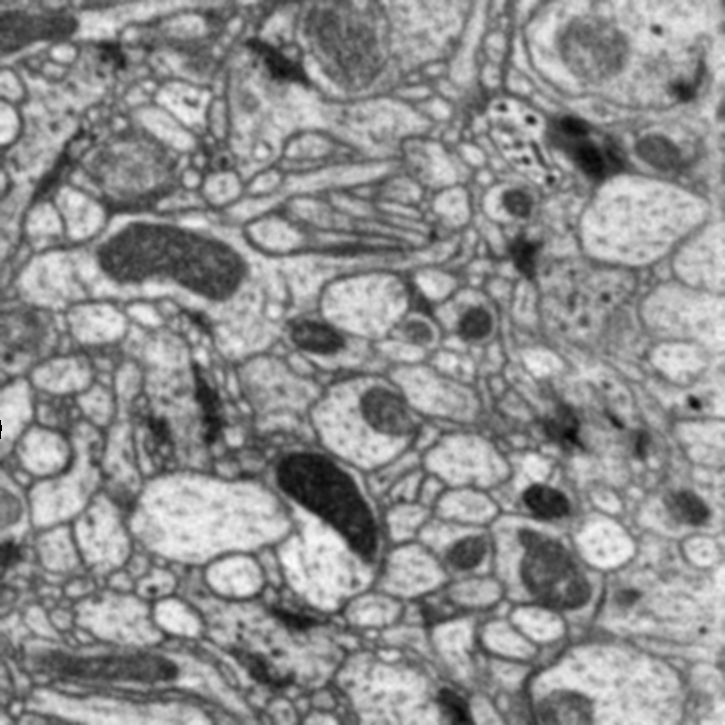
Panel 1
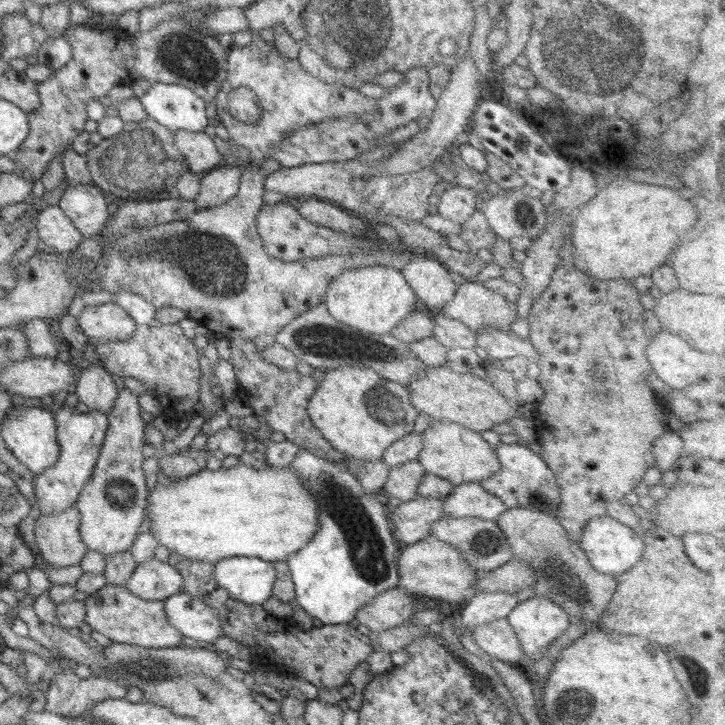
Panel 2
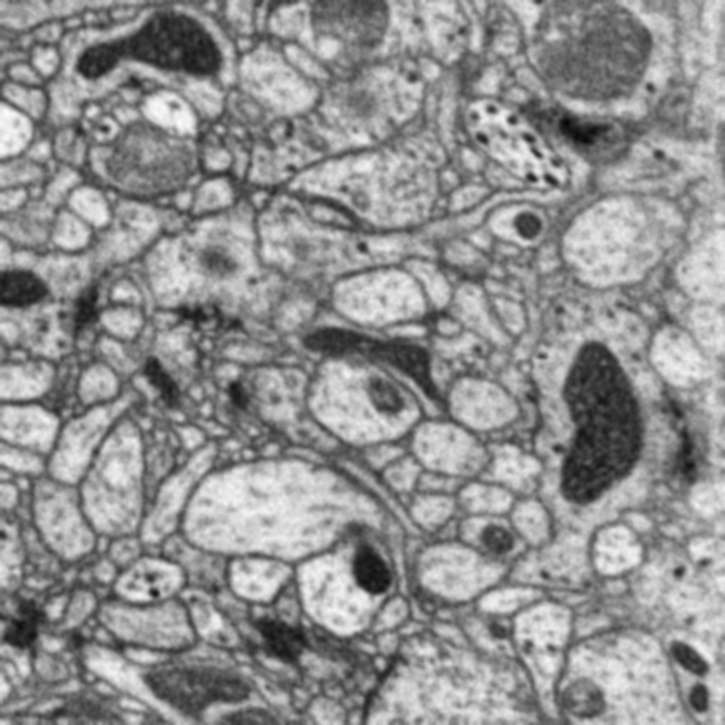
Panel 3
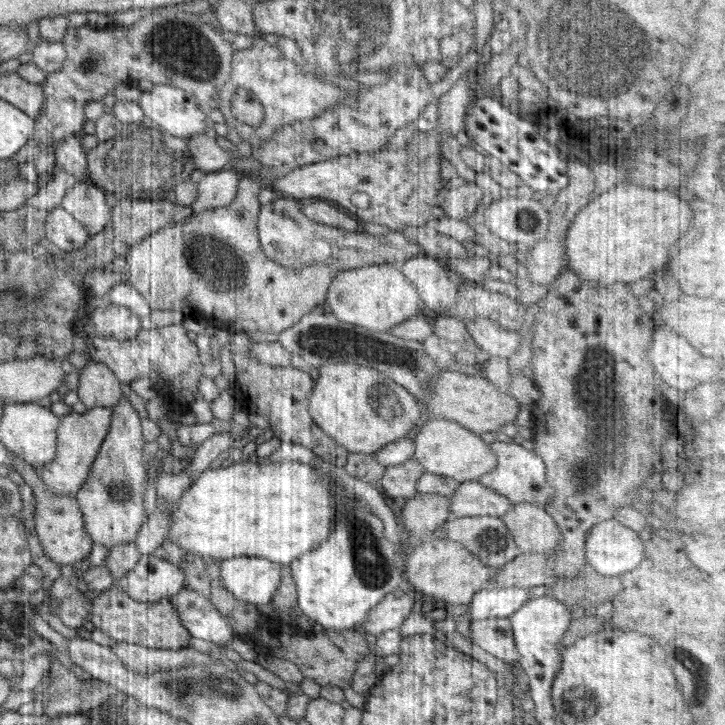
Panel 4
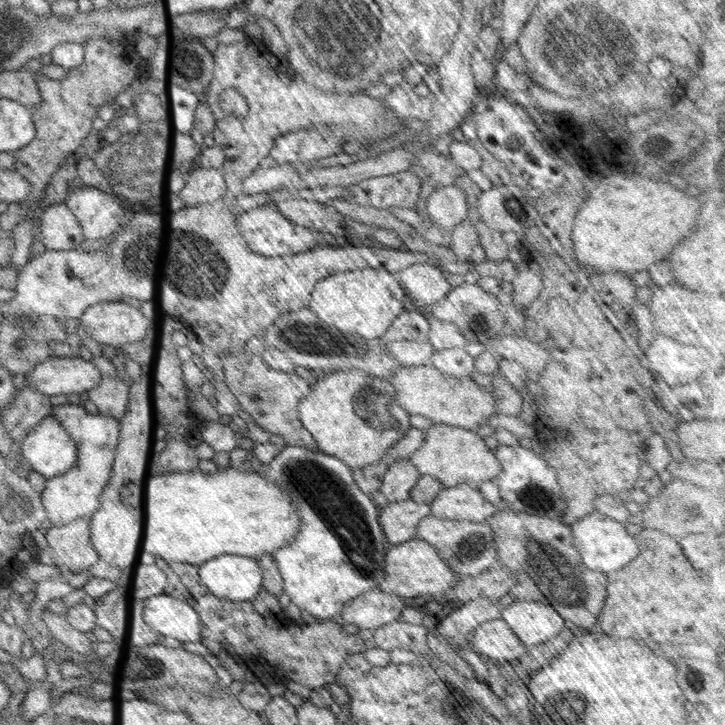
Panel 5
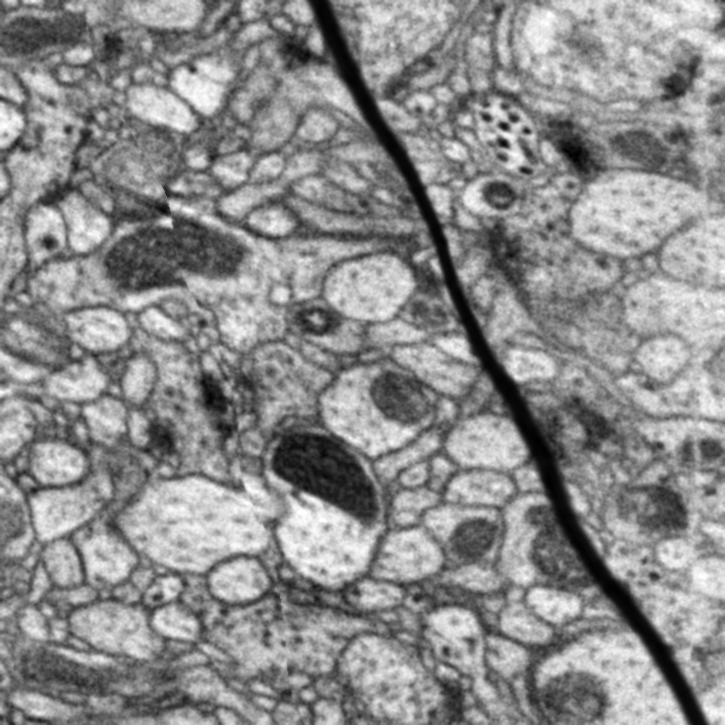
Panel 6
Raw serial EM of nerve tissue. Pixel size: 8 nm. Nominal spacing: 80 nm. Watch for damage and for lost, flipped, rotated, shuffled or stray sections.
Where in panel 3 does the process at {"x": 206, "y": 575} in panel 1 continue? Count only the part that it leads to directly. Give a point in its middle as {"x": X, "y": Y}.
{"x": 256, "y": 580}

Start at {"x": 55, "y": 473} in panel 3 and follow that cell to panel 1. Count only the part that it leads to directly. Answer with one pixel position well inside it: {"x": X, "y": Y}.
{"x": 57, "y": 500}

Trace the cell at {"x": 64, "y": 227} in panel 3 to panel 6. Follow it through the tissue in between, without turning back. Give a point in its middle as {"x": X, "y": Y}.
{"x": 46, "y": 232}

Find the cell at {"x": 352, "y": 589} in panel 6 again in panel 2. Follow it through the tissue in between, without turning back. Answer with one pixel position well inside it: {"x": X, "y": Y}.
{"x": 394, "y": 607}

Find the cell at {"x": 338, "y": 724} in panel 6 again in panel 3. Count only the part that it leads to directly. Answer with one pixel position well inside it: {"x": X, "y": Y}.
{"x": 331, "y": 716}

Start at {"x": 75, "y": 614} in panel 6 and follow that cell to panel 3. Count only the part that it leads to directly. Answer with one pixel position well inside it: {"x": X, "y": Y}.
{"x": 165, "y": 626}

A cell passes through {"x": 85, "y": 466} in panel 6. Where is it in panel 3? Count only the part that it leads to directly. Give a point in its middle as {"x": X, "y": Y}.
{"x": 30, "y": 426}

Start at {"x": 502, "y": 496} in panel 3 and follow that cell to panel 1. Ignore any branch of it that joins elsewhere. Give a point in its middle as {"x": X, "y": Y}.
{"x": 459, "y": 506}

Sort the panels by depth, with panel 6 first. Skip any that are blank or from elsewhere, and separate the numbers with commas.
6, 1, 5, 2, 4, 3

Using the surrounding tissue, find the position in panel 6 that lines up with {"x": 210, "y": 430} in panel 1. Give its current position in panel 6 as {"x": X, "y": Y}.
{"x": 219, "y": 436}

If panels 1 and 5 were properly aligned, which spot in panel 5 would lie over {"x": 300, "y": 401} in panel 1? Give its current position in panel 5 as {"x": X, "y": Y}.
{"x": 290, "y": 401}

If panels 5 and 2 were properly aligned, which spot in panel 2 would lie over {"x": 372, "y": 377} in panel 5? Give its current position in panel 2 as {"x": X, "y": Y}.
{"x": 380, "y": 377}

